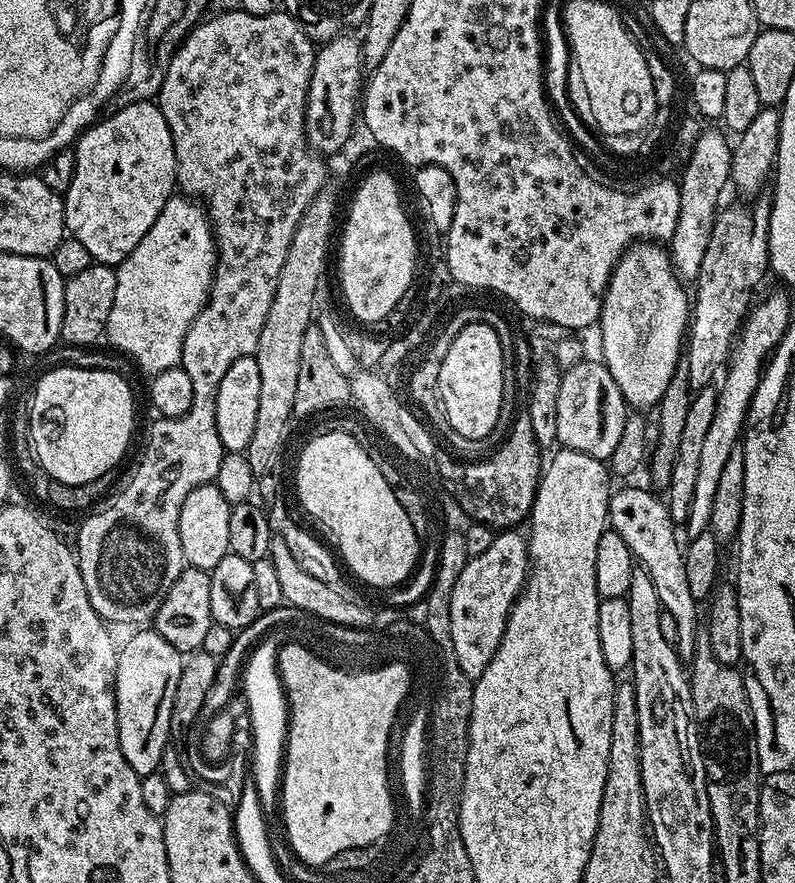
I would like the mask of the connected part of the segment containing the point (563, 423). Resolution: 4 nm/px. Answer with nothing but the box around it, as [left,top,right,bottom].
[557,358,630,462]

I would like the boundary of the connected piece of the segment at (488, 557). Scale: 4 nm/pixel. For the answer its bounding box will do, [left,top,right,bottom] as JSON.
[450,531,528,682]

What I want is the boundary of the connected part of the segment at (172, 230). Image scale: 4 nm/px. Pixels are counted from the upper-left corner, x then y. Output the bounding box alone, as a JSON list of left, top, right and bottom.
[106,194,216,374]

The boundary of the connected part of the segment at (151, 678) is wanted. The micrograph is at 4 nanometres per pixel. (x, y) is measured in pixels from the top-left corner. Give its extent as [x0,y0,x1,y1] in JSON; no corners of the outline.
[116,630,185,777]

